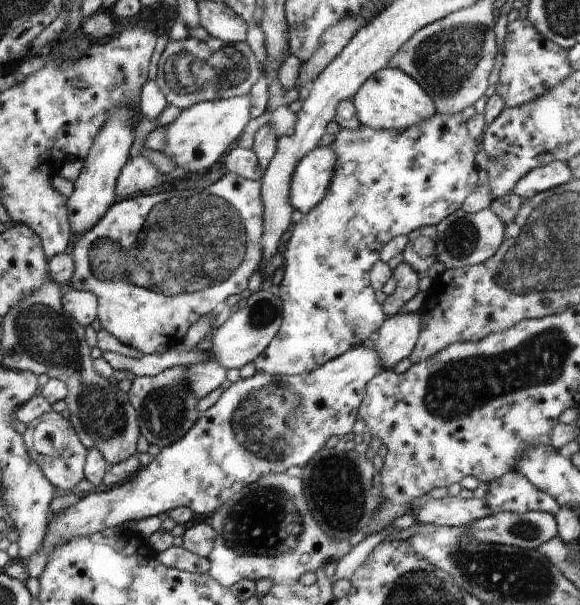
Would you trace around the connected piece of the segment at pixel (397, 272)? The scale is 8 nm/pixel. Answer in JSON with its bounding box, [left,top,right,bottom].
[383,261,421,316]

